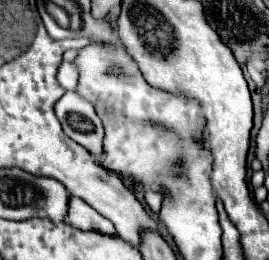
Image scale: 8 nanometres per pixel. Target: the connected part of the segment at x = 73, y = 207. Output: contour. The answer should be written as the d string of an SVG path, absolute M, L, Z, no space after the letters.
M71 196L69 198L67 222L73 224L79 230L97 230L97 232L115 234L113 224L107 218L103 218L97 210L93 210L85 200L81 200L77 196Z

